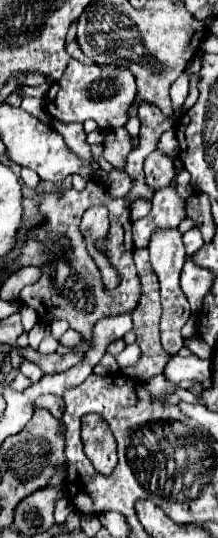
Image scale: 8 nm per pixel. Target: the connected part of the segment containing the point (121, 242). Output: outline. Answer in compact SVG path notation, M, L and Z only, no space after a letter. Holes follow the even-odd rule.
M90 179L84 191L66 189L62 197L42 195L40 199L42 199L40 211L44 211L46 221L28 233L28 239L22 247L20 261L42 267L44 275L36 285L22 289L20 301L24 305L32 307L34 311L38 311L40 321L50 323L52 319L66 319L70 323L70 327L82 335L84 341L90 341L92 329L100 319L134 311L136 305L140 303L142 287L140 287L140 277L138 277L138 271L136 271L134 259L132 259L134 243L132 243L132 231L130 231L132 229L130 207L126 205L124 199L112 199L108 195L108 189L96 179ZM92 205L110 207L110 227L112 227L112 235L114 235L114 245L118 245L116 271L120 273L120 283L112 291L104 289L100 271L98 271L94 259L88 255L84 237L80 233L80 219L82 219L84 211ZM66 301L70 303L70 307L64 305Z

